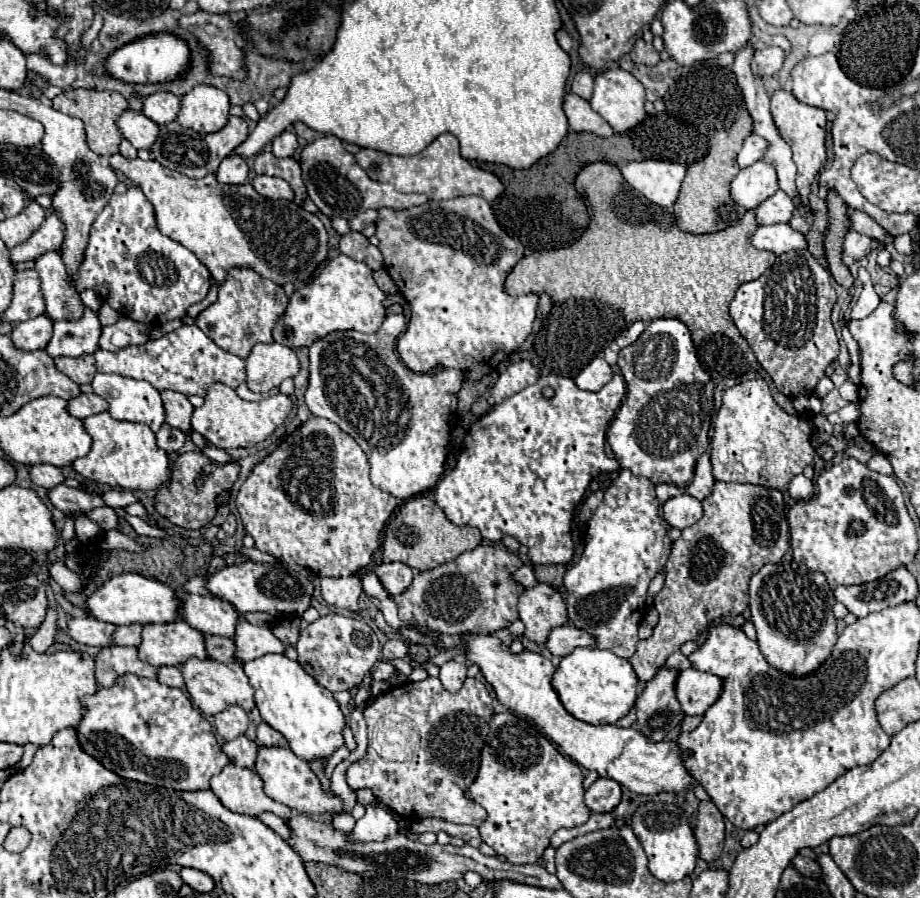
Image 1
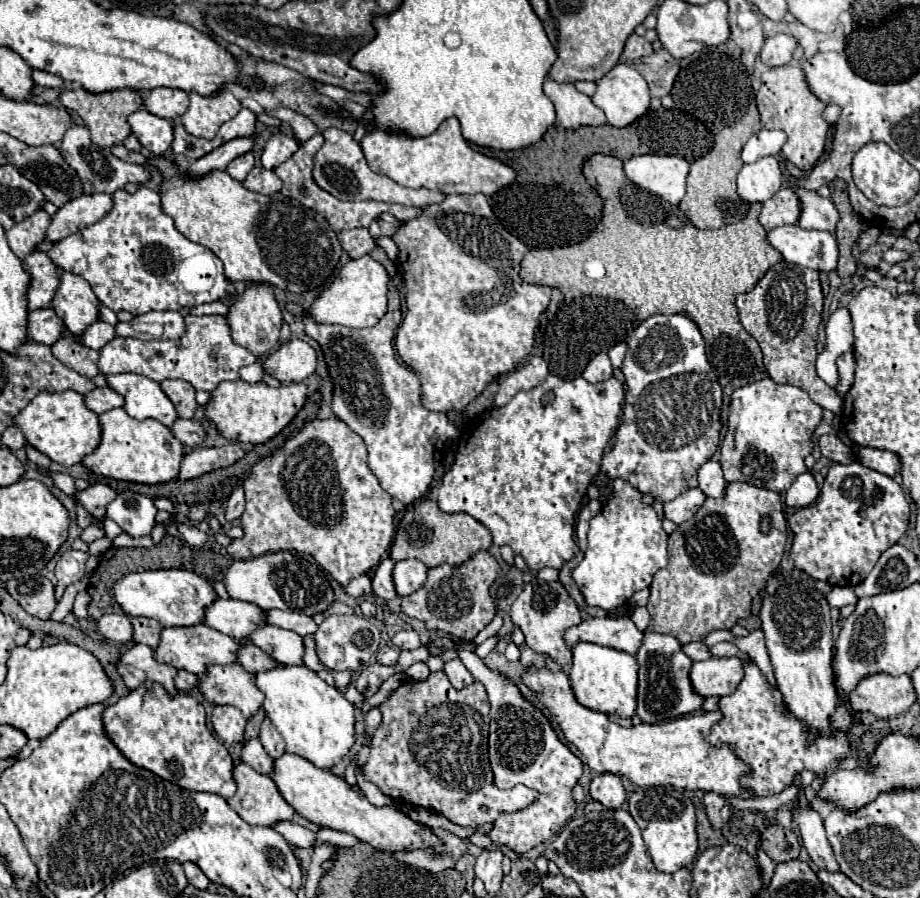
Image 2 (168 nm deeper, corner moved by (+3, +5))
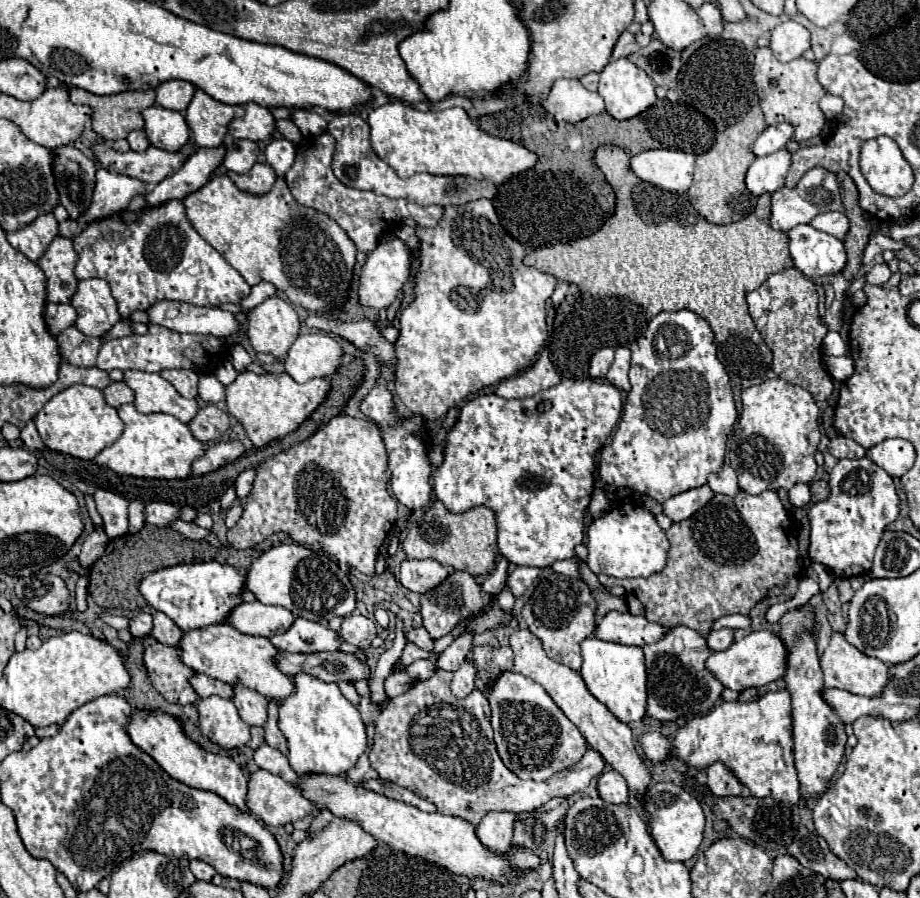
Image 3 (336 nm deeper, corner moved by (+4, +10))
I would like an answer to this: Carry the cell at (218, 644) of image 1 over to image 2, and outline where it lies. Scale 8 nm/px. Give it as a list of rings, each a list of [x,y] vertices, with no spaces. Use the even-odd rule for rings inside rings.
[[[243,642],[243,650],[239,650],[237,662],[251,674],[265,672],[265,670],[271,670],[271,668],[277,668],[277,666],[285,666],[285,664],[277,662],[275,658],[271,658],[269,654],[265,654],[261,648],[247,644],[247,642]]]

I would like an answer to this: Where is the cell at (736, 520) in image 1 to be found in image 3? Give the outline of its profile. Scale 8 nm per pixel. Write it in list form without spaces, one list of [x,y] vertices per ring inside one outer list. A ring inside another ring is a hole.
[[[738,491],[734,497],[714,495],[698,513],[680,523],[672,523],[666,531],[672,547],[668,551],[668,563],[660,573],[640,579],[624,579],[620,585],[626,587],[626,591],[634,591],[634,595],[642,601],[650,623],[658,623],[662,627],[684,625],[706,637],[716,619],[734,613],[748,615],[748,611],[766,597],[770,587],[782,587],[790,575],[796,575],[796,529],[794,519],[786,513],[776,491],[762,491],[758,495]]]

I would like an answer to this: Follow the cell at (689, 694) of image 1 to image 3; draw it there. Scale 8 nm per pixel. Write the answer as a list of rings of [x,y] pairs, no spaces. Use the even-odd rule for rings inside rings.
[[[754,631],[744,639],[732,643],[726,651],[714,651],[710,659],[706,659],[706,669],[724,685],[734,691],[742,691],[744,687],[764,687],[778,681],[786,669],[786,649],[780,637],[772,631]]]

